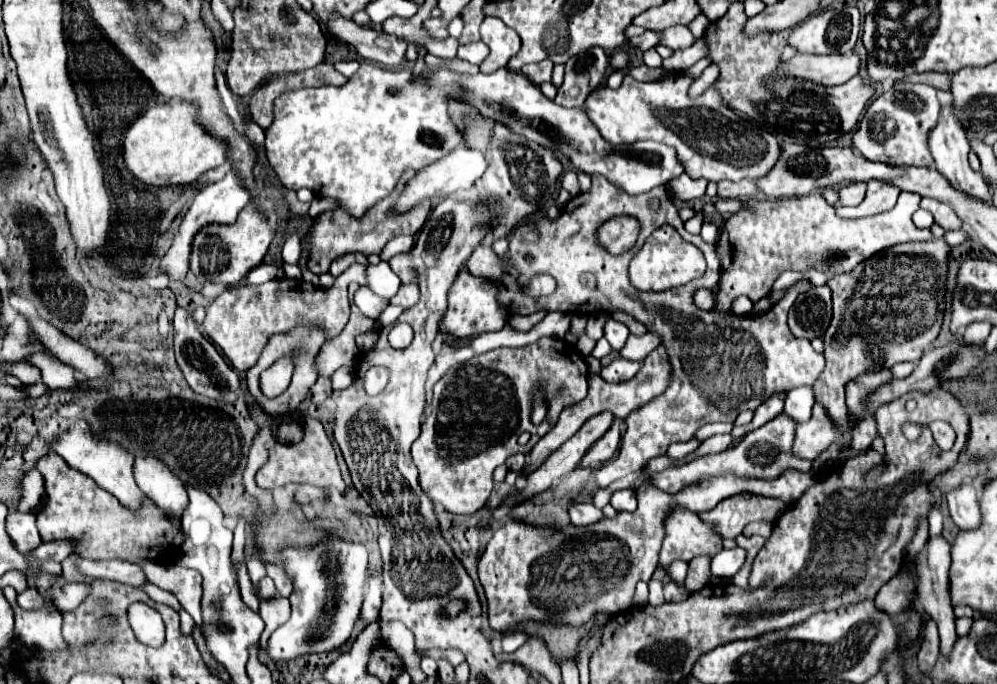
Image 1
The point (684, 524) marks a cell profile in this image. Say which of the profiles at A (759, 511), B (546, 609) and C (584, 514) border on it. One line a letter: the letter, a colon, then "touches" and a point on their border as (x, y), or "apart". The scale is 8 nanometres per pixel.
A: touches (710, 526)
B: touches (668, 516)
C: apart

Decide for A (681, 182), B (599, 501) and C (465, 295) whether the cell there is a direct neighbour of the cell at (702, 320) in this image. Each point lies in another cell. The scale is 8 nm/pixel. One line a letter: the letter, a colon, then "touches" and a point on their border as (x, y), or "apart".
A: touches (669, 191)
B: touches (608, 485)
C: touches (502, 308)

